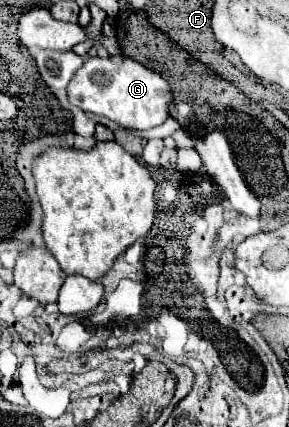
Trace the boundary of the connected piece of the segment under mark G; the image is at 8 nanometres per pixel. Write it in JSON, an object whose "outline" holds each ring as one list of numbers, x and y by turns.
{"outline":[[117,54,106,59,86,59,68,83,68,101,86,113,108,117,124,129,146,131,162,125,170,117,168,107,172,103,172,91,162,75]]}

